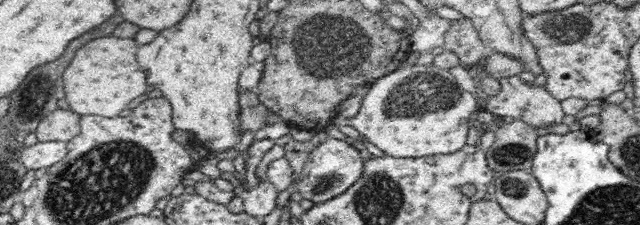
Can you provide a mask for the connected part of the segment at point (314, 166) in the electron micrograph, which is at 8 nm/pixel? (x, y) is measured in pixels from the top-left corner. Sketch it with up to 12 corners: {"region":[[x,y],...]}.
{"region":[[328,137],[311,152],[298,192],[314,205],[364,178],[353,142]]}

